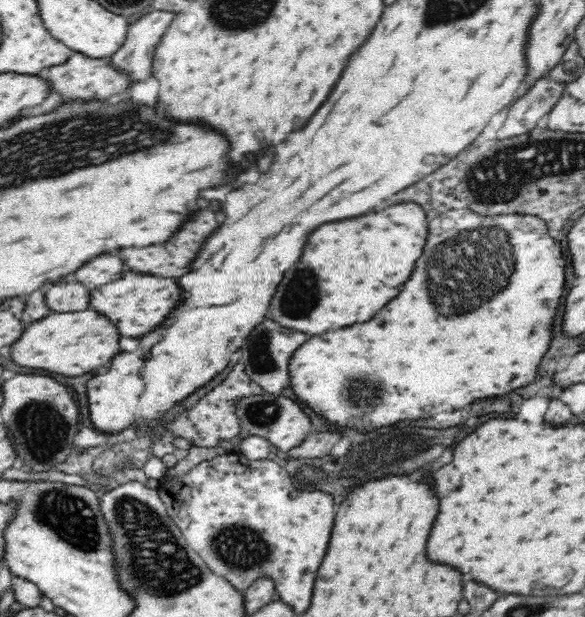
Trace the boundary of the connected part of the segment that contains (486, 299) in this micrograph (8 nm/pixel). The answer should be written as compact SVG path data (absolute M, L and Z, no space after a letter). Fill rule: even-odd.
M451 209L429 222L429 236L423 250L423 256L417 260L415 270L411 272L409 280L401 286L395 300L391 300L383 310L375 314L373 320L365 324L353 324L349 328L339 328L333 332L325 332L321 336L309 338L303 346L299 346L289 359L289 387L300 404L307 405L316 415L327 423L339 428L353 428L359 432L367 432L373 428L389 426L399 420L421 420L431 418L439 412L459 410L473 400L487 398L487 396L501 396L515 388L527 386L533 382L537 368L543 354L547 352L553 336L553 322L559 314L561 298L565 295L565 268L567 260L563 258L561 244L549 235L547 225L535 216L519 216L519 214L479 216L469 209ZM475 256L475 270L469 270L469 264Z

